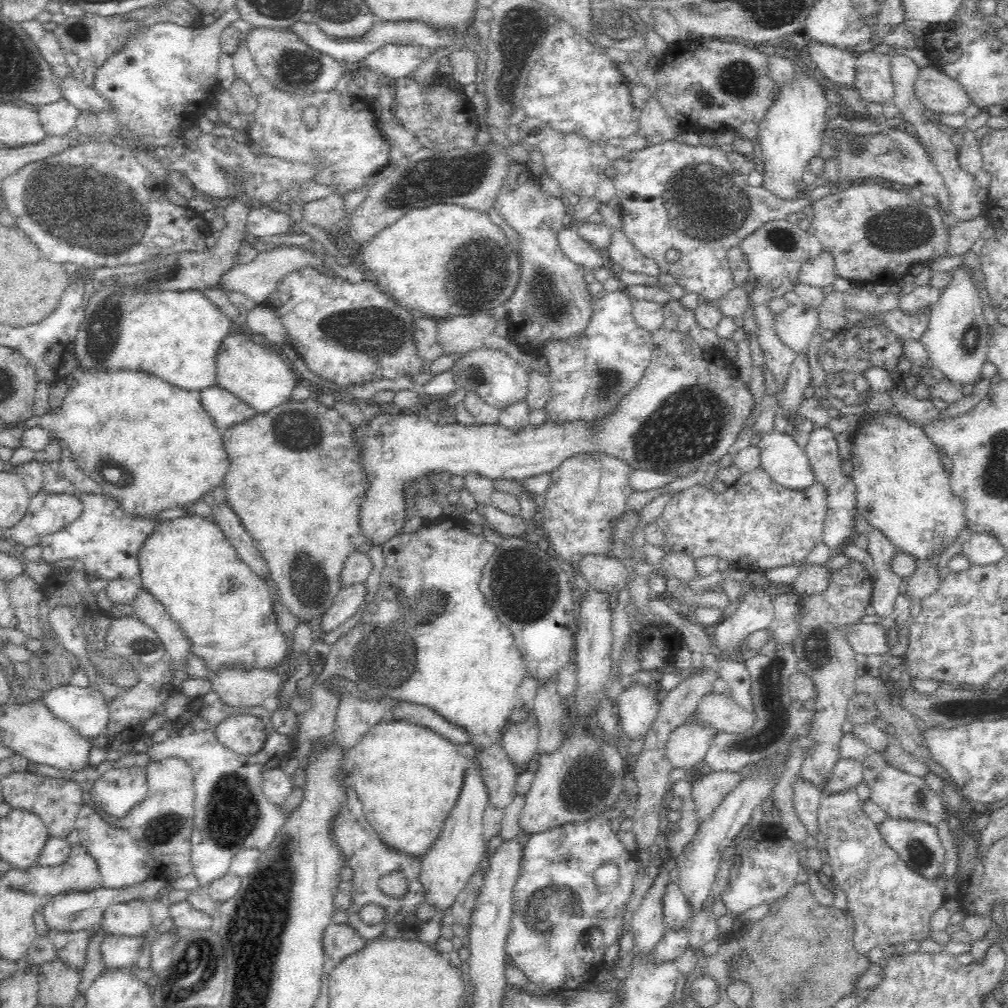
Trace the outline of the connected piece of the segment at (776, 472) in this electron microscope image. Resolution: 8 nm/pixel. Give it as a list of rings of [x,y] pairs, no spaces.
[[[770,430],[758,440],[760,467],[780,486],[802,490],[814,484],[814,475],[805,451],[792,435]]]

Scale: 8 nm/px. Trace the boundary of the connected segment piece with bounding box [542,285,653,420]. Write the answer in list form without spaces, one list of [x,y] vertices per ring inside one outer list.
[[[620,285],[618,289],[612,292],[603,292],[596,304],[594,305],[594,320],[592,320],[592,326],[590,326],[590,330],[588,334],[580,340],[580,342],[560,342],[560,344],[548,344],[546,349],[543,350],[543,354],[547,361],[551,370],[551,399],[550,402],[546,405],[546,410],[548,412],[547,419],[553,420],[572,420],[572,418],[578,418],[581,416],[582,418],[592,418],[592,416],[600,416],[600,414],[606,414],[606,412],[610,412],[612,410],[612,406],[632,389],[634,384],[637,384],[645,374],[646,368],[650,365],[651,357],[653,356],[653,341],[651,338],[651,333],[648,330],[642,329],[642,327],[638,326],[638,323],[634,321],[633,318],[633,307],[632,307],[632,296],[627,293],[626,287]]]

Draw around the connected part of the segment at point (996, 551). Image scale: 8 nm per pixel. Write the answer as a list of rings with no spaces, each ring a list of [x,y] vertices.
[[[971,532],[970,537],[962,545],[961,554],[966,556],[970,565],[993,565],[1006,554],[1002,543],[993,536],[982,532]]]

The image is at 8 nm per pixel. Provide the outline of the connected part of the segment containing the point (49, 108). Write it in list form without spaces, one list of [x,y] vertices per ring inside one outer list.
[[[65,98],[36,108],[46,136],[66,137],[78,124],[81,110]]]

